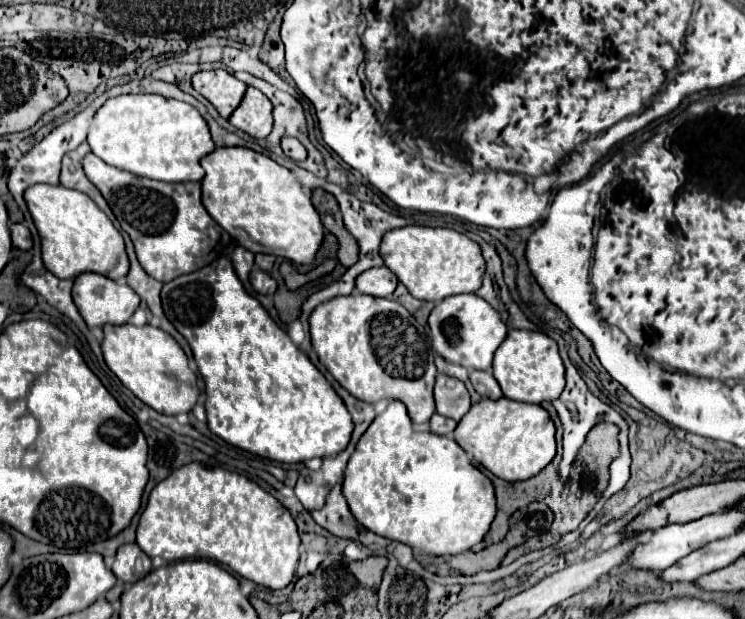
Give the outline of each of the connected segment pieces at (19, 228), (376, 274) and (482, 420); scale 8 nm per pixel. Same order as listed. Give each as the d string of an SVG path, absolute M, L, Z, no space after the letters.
M11 224L9 226L10 233L13 234L13 244L21 250L29 250L33 246L33 240L31 240L31 232L29 228L25 228L23 224Z
M379 266L379 268L371 268L371 270L363 272L357 278L357 290L367 296L387 298L395 292L397 282L399 282L397 276L387 266Z
M505 396L499 400L483 398L473 404L457 424L453 438L465 452L473 454L479 464L507 482L527 480L539 474L555 456L555 424L547 410L537 404L509 400Z

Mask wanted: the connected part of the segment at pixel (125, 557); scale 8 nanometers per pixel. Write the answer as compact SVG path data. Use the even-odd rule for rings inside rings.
M125 544L117 550L111 570L119 580L133 584L149 574L151 558L145 556L145 552L141 552L141 548L137 544Z

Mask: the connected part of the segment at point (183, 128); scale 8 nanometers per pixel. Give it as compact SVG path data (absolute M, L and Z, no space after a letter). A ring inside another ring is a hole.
M125 94L107 100L95 114L87 142L107 164L163 182L201 182L201 158L215 150L209 126L187 102L157 94Z

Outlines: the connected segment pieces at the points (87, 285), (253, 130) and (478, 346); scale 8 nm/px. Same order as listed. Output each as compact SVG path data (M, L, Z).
M93 272L81 274L75 280L75 284L73 284L73 300L75 300L79 312L85 318L89 328L105 326L105 324L127 324L129 318L133 316L133 312L137 310L139 302L141 302L139 296L127 284L113 282L111 278L101 276L101 274L93 274Z
M247 88L239 108L231 114L229 122L253 138L267 138L273 128L271 110L273 108L269 98L263 92L257 88Z
M457 294L437 302L429 316L429 328L433 348L439 356L473 370L491 370L493 354L507 336L507 326L501 322L495 308L477 294Z

